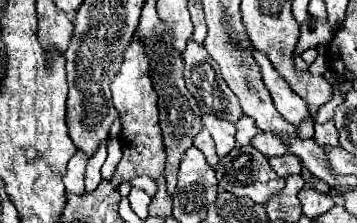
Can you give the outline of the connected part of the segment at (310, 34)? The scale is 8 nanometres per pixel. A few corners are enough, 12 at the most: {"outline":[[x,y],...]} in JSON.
{"outline":[[309,18],[301,26],[295,52],[329,44],[327,20]]}

